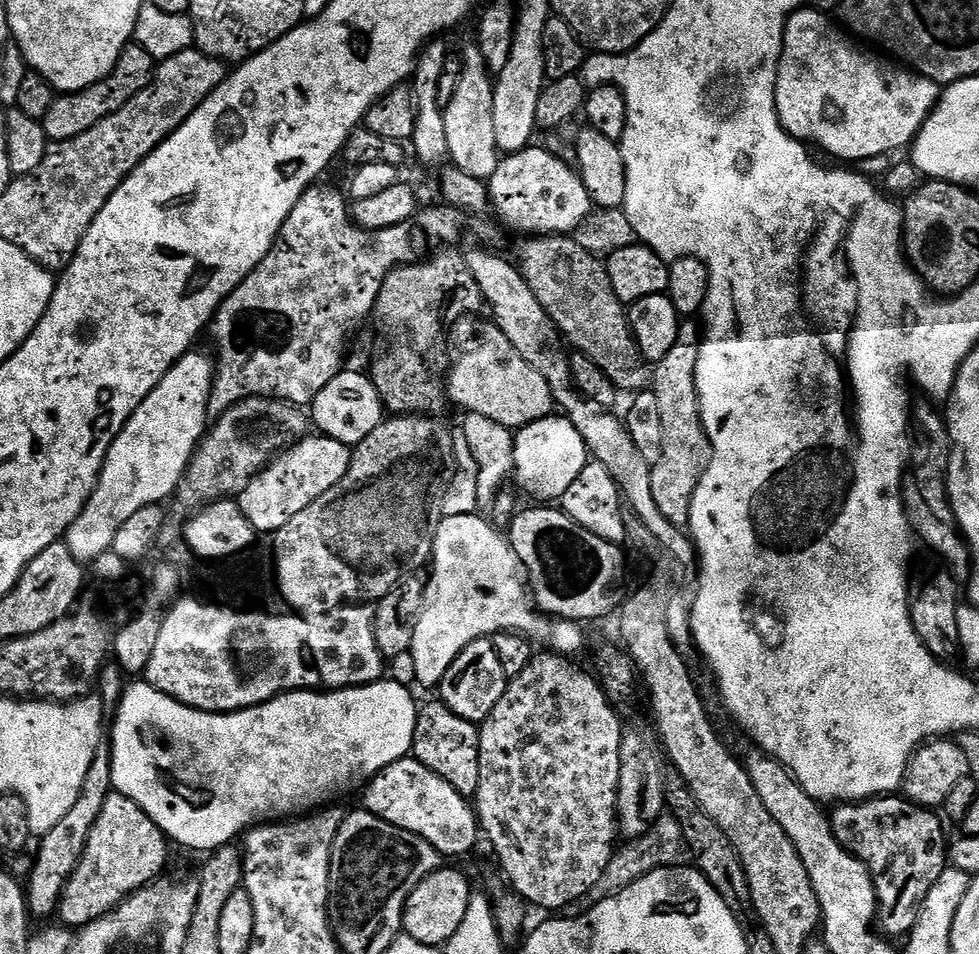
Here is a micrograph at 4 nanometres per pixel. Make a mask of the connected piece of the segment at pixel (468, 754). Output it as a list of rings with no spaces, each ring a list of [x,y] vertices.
[[[443,702],[428,704],[419,709],[414,726],[411,755],[438,778],[450,782],[458,794],[475,797],[480,773],[480,729],[466,718],[458,718]]]

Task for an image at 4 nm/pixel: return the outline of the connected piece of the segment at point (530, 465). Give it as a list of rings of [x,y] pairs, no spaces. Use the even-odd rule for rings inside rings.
[[[549,414],[535,420],[525,428],[519,429],[514,436],[514,484],[521,493],[529,496],[529,501],[548,506],[553,502],[563,501],[566,490],[570,490],[574,478],[582,474],[582,470],[590,457],[586,442],[582,442],[582,434],[574,430],[574,426],[563,414]]]

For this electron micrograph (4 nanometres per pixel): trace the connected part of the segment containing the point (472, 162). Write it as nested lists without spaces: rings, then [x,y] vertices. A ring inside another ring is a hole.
[[[471,46],[462,52],[458,90],[454,90],[454,98],[444,105],[446,118],[446,143],[450,145],[448,155],[451,163],[462,174],[470,174],[470,178],[488,181],[499,166],[502,153],[498,146],[498,138],[494,138],[496,125],[496,90],[493,73],[489,72],[480,50]]]

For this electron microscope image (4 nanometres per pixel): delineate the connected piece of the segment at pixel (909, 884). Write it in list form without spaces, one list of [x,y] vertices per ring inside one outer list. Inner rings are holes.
[[[889,794],[871,800],[837,804],[831,809],[830,819],[840,845],[852,856],[857,856],[872,876],[876,887],[879,931],[888,938],[907,937],[918,922],[920,907],[926,894],[930,894],[930,886],[938,882],[946,867],[946,839],[944,828],[940,825],[941,817],[935,811],[922,808],[907,798]]]

